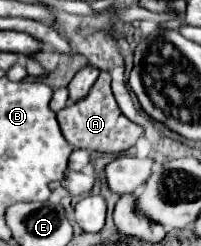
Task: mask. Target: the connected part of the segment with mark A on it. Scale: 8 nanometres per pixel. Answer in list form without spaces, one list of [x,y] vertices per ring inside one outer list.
[[[99,73],[99,79],[91,87],[89,95],[57,113],[57,121],[61,127],[63,137],[75,147],[75,149],[87,149],[87,151],[101,151],[101,153],[119,153],[129,149],[137,137],[143,135],[143,127],[129,121],[117,107],[115,97],[111,93],[111,79],[109,73]]]

